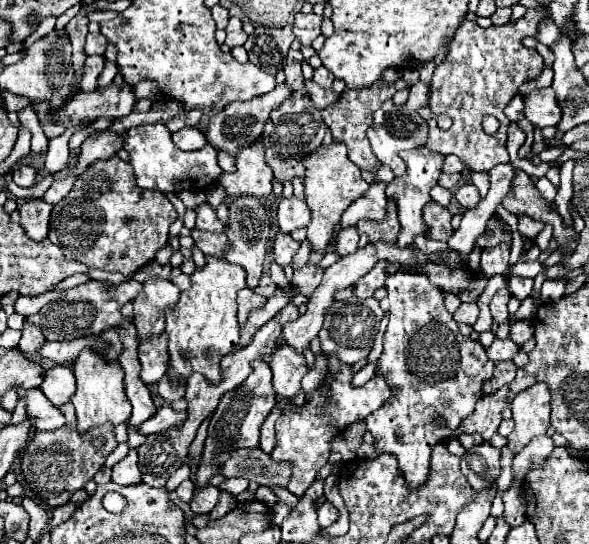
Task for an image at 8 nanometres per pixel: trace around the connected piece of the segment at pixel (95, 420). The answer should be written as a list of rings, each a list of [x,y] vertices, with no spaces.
[[[83,349],[73,365],[73,373],[77,379],[77,391],[71,397],[71,403],[77,413],[77,429],[79,433],[85,433],[87,429],[95,425],[103,425],[111,421],[113,425],[125,423],[131,415],[131,405],[125,395],[123,387],[123,369],[119,363],[109,363],[103,361],[93,349]]]

